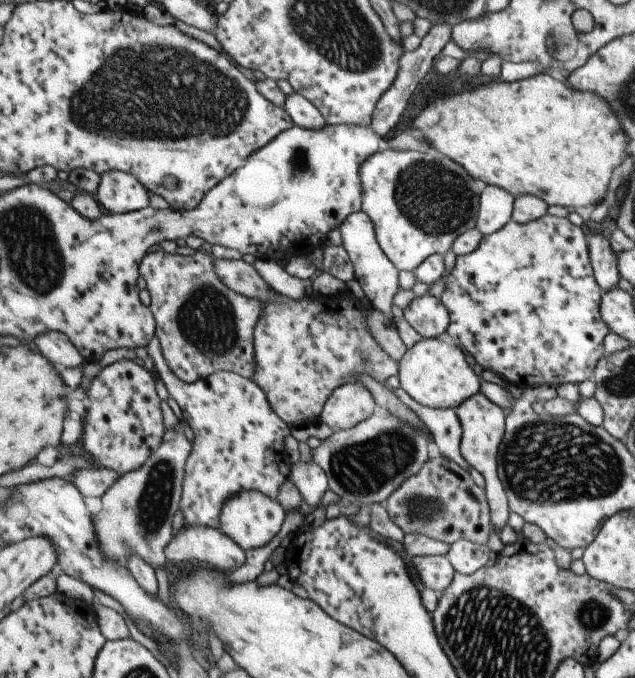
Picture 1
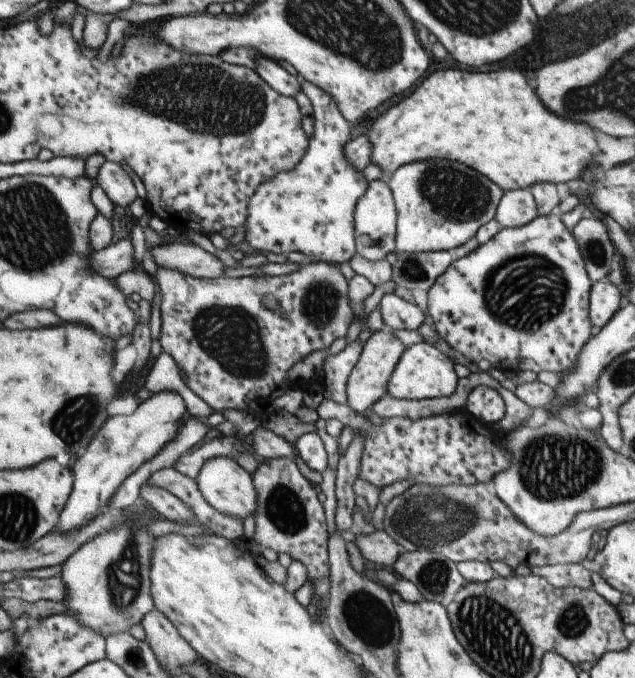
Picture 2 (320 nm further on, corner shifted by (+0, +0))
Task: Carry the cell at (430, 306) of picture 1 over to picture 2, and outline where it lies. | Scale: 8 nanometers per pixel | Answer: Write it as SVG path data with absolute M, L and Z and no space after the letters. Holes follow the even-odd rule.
M385 293L378 304L384 327L392 331L415 331L425 320L425 312L417 305L399 298L395 293Z

